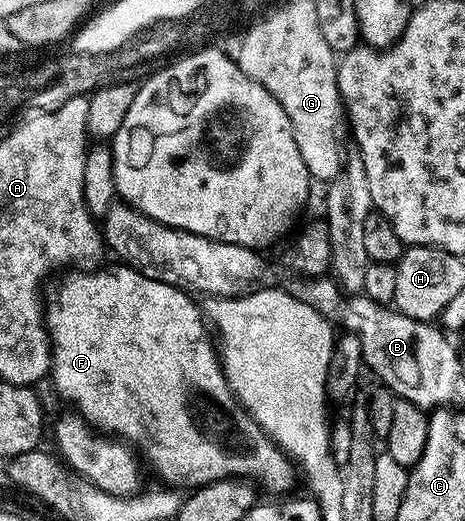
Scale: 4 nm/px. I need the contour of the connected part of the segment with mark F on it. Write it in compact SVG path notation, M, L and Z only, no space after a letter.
M105 265L103 268L90 270L69 269L59 275L59 278L61 277L60 282L54 283L52 287L49 285L43 291L44 326L48 330L48 340L52 348L50 383L52 382L53 388L66 401L73 402L76 405L73 406L75 413L81 414L95 429L109 436L119 436L137 447L140 445L144 449L144 454L142 453L143 461L147 465L149 462L156 469L157 476L164 481L161 483L167 484L169 487L185 488L184 486L188 486L187 488L195 488L197 486L205 486L211 482L217 482L223 478L243 478L251 480L261 491L269 490L272 493L269 495L287 495L291 491L288 489L295 482L298 482L297 467L292 459L268 437L268 433L249 416L247 410L240 405L240 402L234 396L234 392L224 375L224 368L220 365L220 356L217 347L214 345L214 338L210 333L209 323L202 317L202 310L198 305L197 299L191 293L181 290L179 286L171 286L165 282L154 280L131 265L116 265L120 266Z

